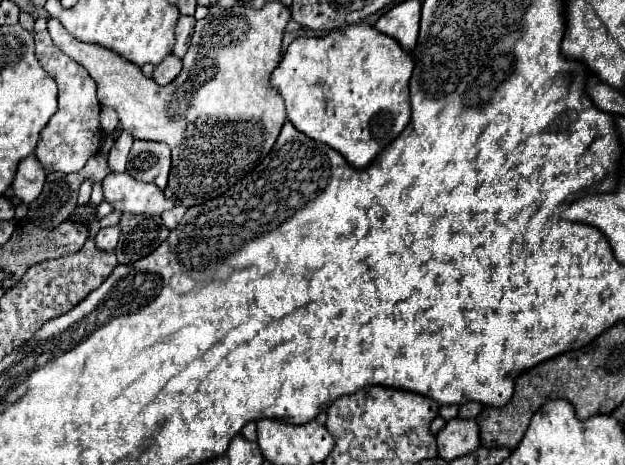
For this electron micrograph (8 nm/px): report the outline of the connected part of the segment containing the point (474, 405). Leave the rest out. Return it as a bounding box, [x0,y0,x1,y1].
[459,402,483,418]

